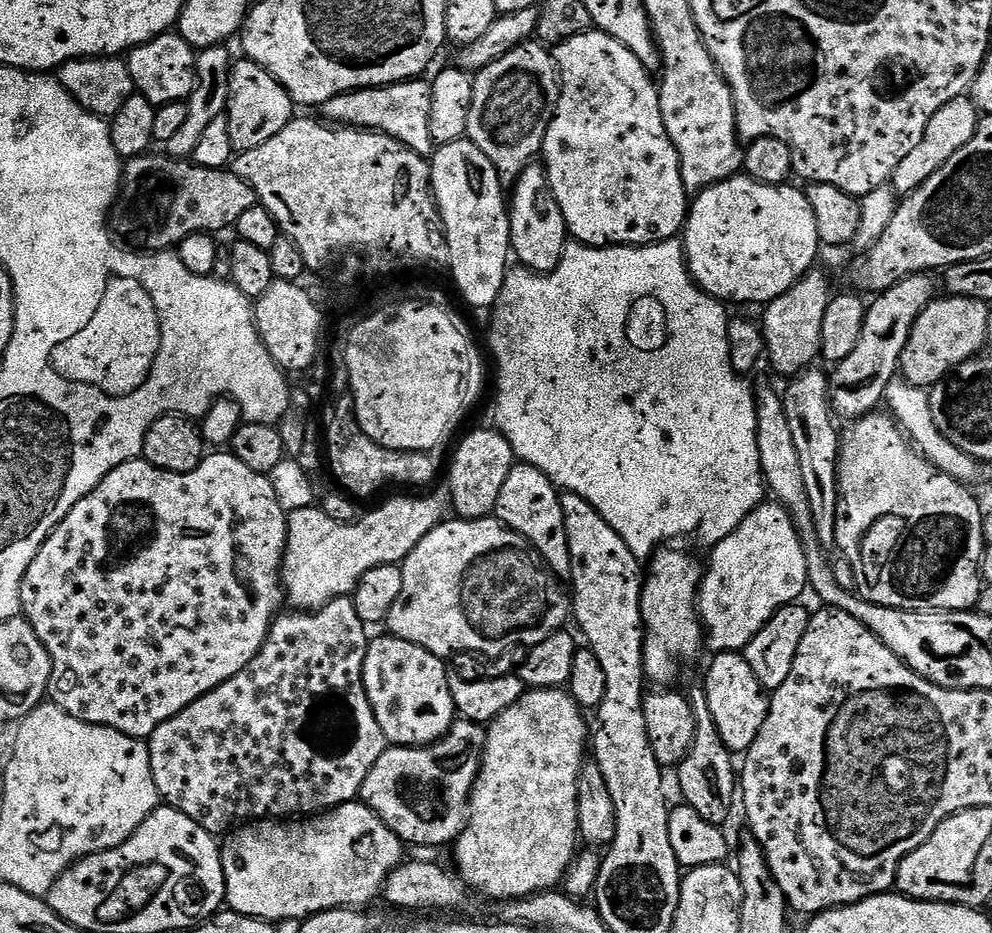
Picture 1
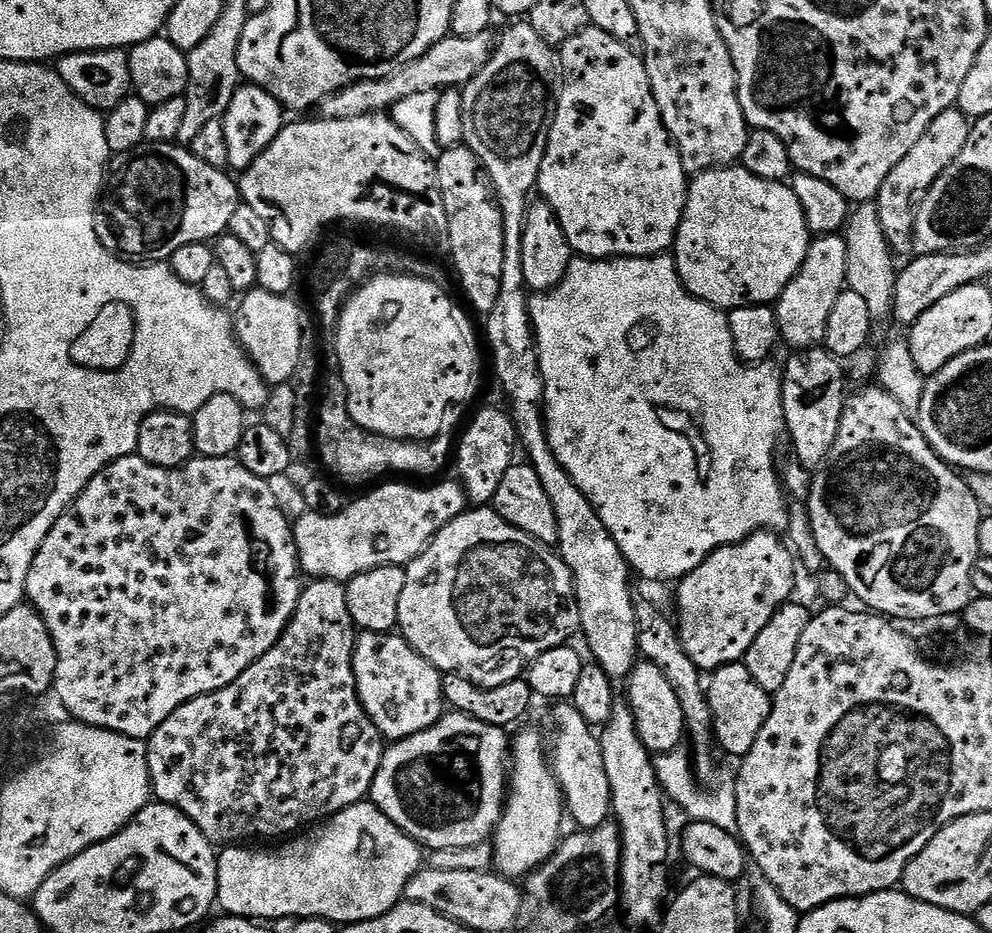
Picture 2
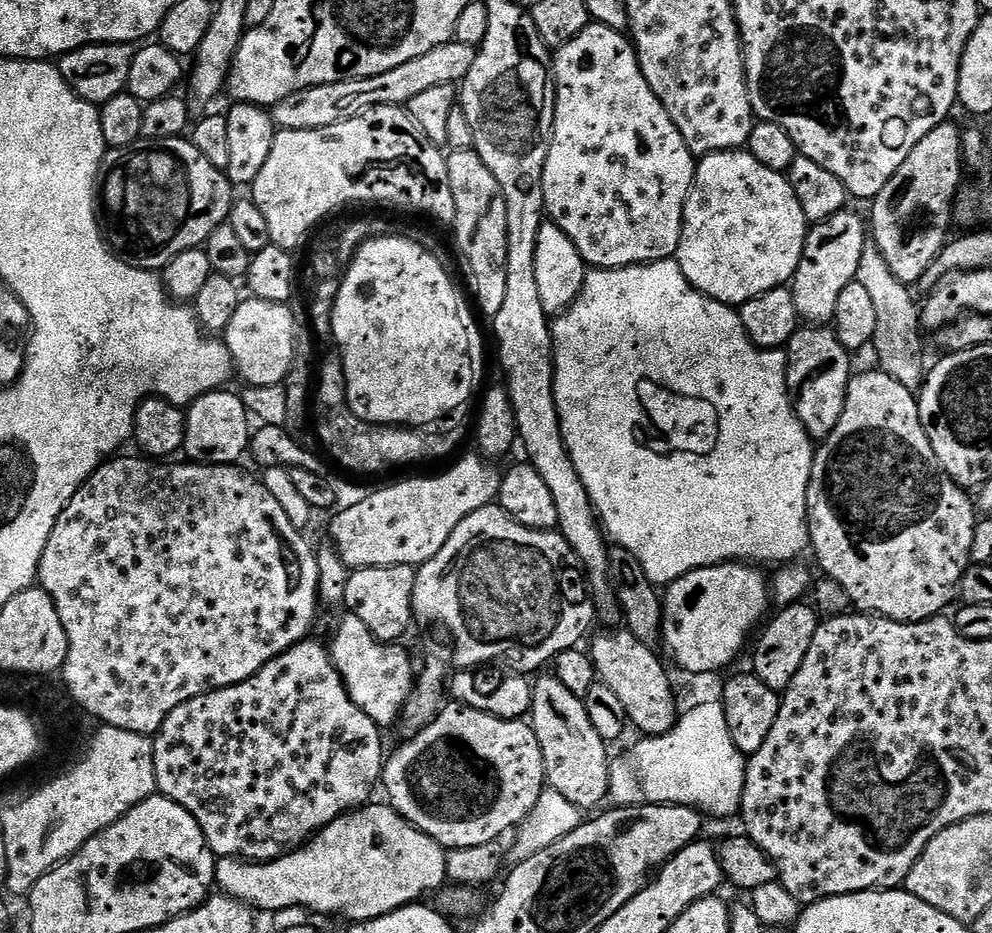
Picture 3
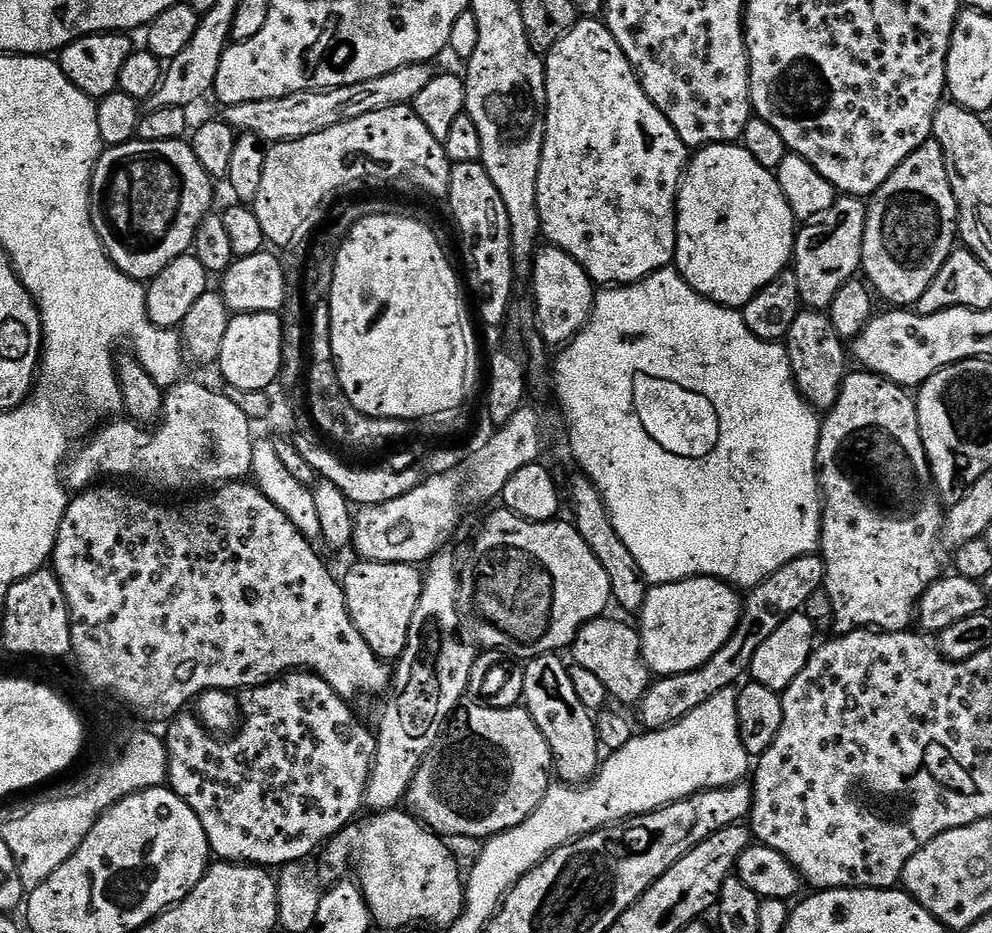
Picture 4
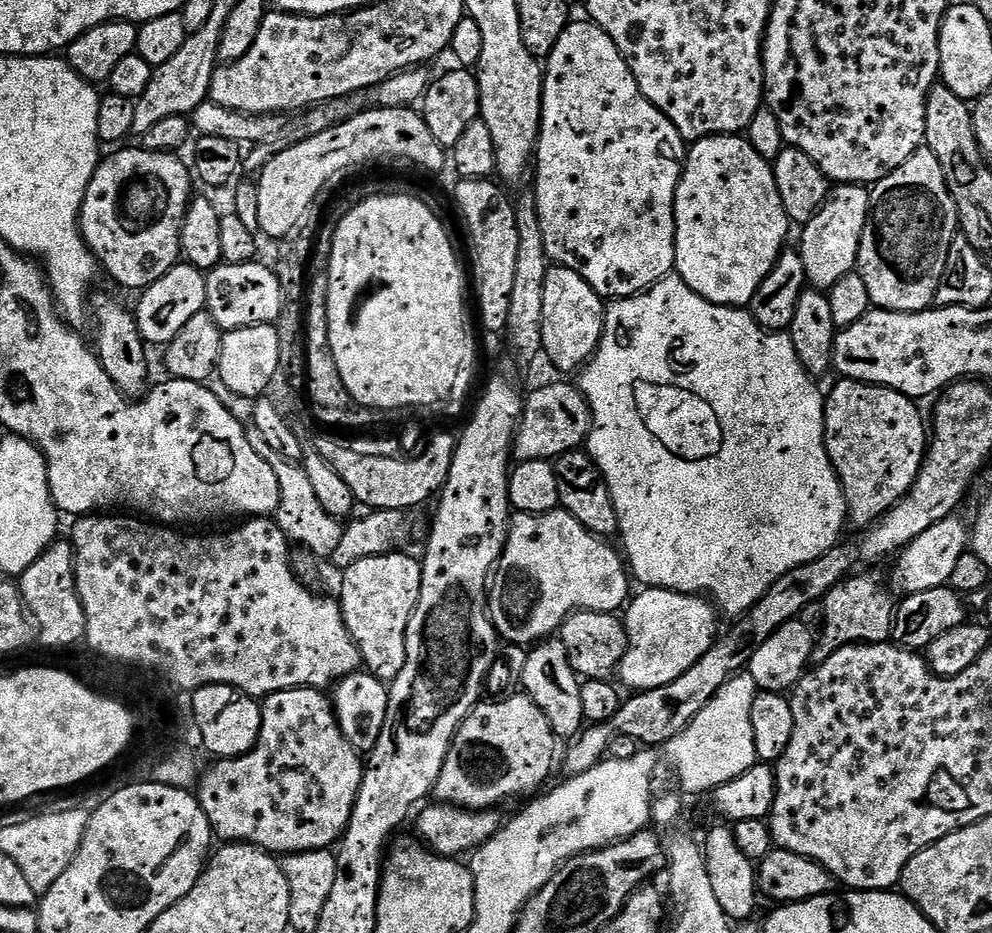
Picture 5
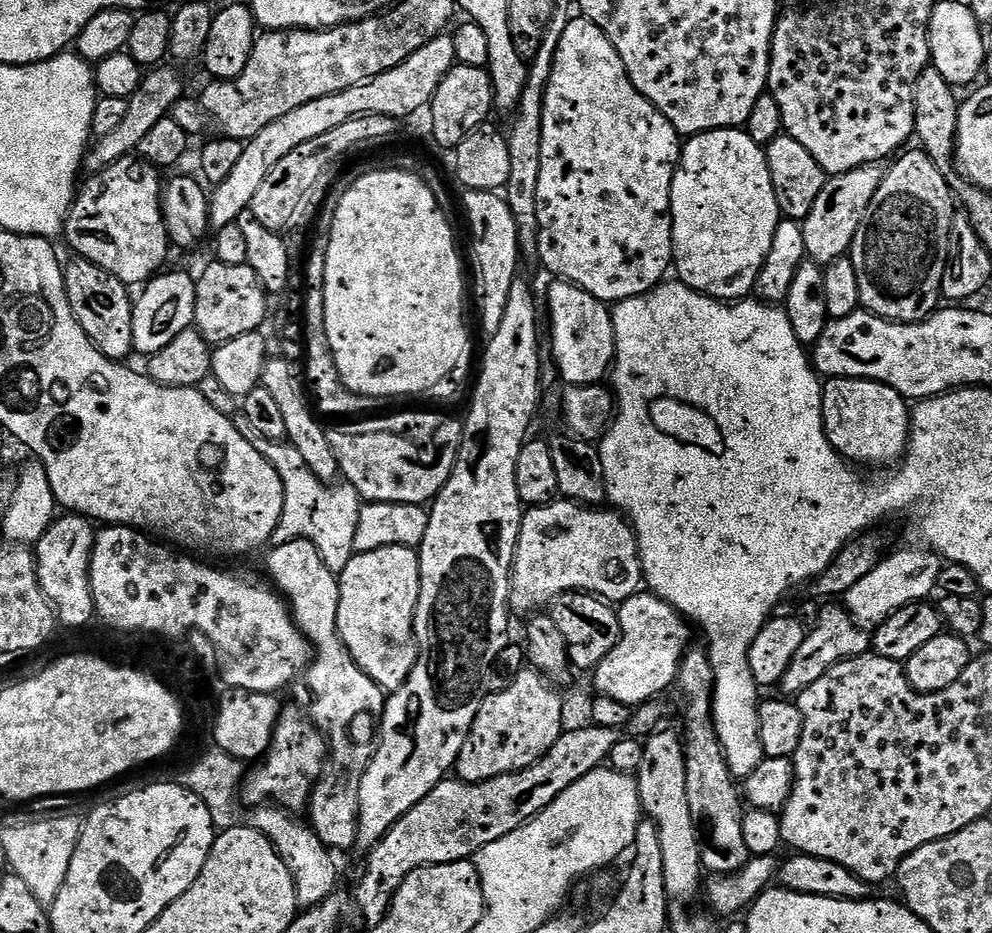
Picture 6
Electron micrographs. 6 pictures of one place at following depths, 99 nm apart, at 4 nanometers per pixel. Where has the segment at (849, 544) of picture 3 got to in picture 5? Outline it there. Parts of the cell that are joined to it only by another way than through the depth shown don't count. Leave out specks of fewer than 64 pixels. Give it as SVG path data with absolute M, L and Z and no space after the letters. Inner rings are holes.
M847 378L837 381L824 402L824 445L844 491L848 520L856 523L857 529L863 530L895 506L915 484L920 467L924 465L930 436L926 428L924 432L924 416L917 401L892 388L881 388L878 384L864 384L861 380ZM853 574L847 580L843 580L838 586L834 586L824 595L824 627L818 633L818 643L814 648L814 656L817 661L830 658L839 648L847 644L882 644L892 635L892 617L896 611L897 601L886 589L880 588L880 584L872 574Z

